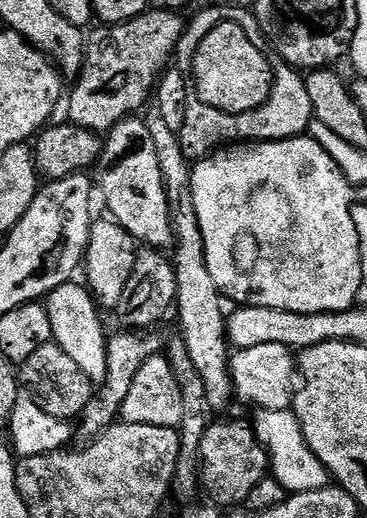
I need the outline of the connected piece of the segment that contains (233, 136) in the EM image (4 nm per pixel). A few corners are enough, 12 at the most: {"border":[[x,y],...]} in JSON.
{"border":[[270,51],[270,96],[249,113],[187,98],[196,162],[230,144],[294,140],[314,123],[305,76]]}

